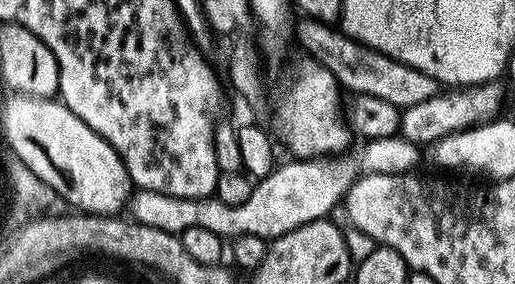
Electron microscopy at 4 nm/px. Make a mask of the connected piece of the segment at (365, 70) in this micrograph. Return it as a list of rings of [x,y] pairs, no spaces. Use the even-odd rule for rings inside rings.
[[[303,16],[296,25],[296,41],[307,49],[309,56],[318,61],[338,80],[343,90],[351,94],[363,93],[376,95],[376,99],[384,99],[399,107],[424,103],[424,99],[432,99],[440,92],[440,82],[424,75],[424,71],[416,71],[416,67],[408,67],[388,55],[367,45],[361,45],[351,37],[347,37],[341,28],[333,24],[317,21],[315,17]]]

